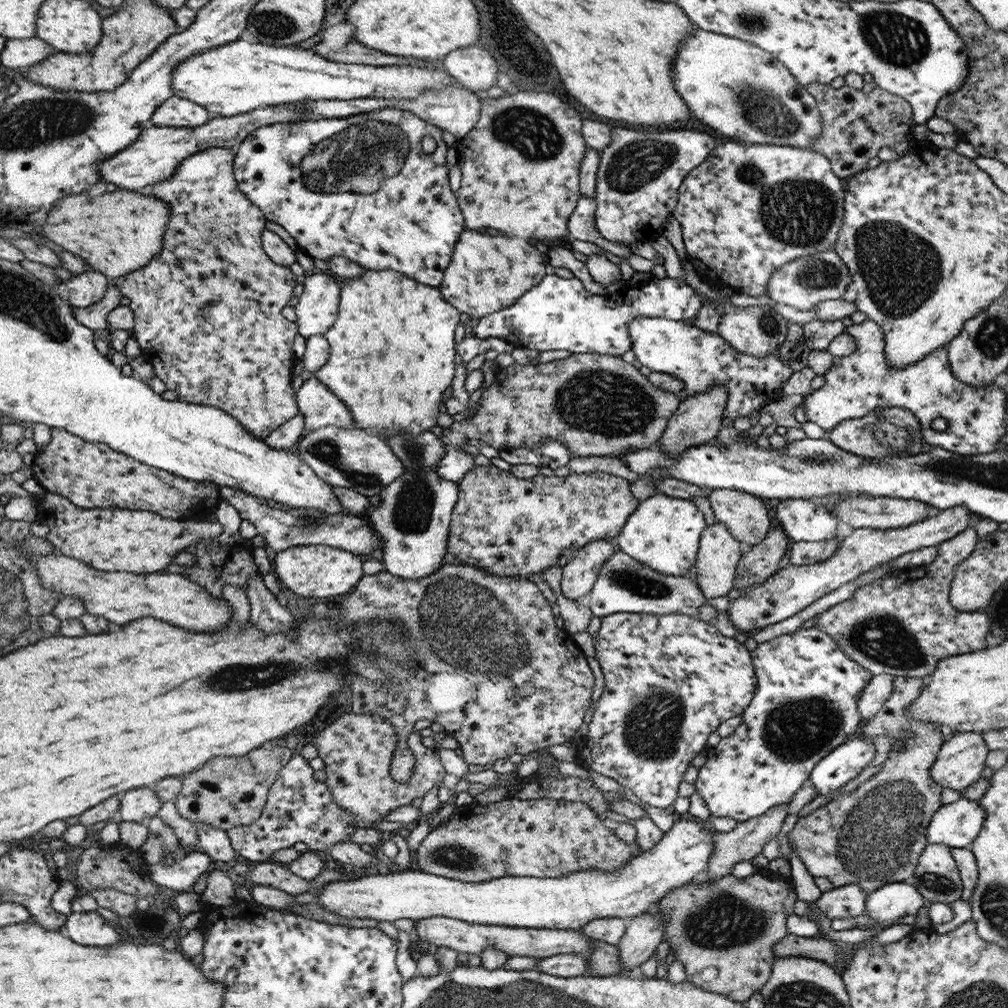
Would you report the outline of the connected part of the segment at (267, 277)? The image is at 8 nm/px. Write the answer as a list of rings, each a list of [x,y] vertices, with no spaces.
[[[213,146],[205,151],[197,152],[196,155],[185,159],[173,172],[173,175],[150,185],[145,191],[148,192],[148,195],[154,195],[160,200],[165,200],[170,205],[170,216],[166,225],[167,229],[163,234],[161,251],[157,252],[145,267],[126,275],[125,280],[118,288],[122,296],[130,300],[129,307],[133,309],[133,315],[136,317],[136,327],[130,332],[142,350],[141,357],[154,368],[155,376],[158,376],[166,384],[166,389],[178,394],[178,401],[220,408],[236,417],[254,436],[265,440],[267,436],[289,422],[300,411],[298,404],[296,404],[296,394],[294,394],[292,384],[290,384],[292,368],[296,364],[292,344],[294,344],[296,334],[300,331],[298,330],[300,326],[296,326],[297,321],[290,322],[282,316],[282,308],[292,298],[292,290],[296,286],[296,276],[290,272],[290,267],[286,265],[278,266],[278,263],[265,252],[261,240],[262,230],[266,228],[264,226],[266,224],[265,214],[262,214],[261,209],[237,187],[236,153],[234,149]]]

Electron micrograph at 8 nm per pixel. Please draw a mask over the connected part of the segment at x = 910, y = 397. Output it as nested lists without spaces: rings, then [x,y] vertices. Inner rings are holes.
[[[865,319],[862,324],[845,328],[856,341],[856,352],[834,357],[832,367],[824,374],[825,383],[819,390],[803,398],[804,414],[825,431],[848,419],[858,419],[874,412],[876,408],[905,408],[920,423],[926,446],[948,449],[964,456],[994,452],[1007,434],[1007,405],[1004,388],[998,390],[992,381],[990,388],[974,388],[950,372],[947,347],[932,352],[922,362],[894,370],[885,355],[884,329],[876,321]],[[934,418],[945,418],[947,427],[942,431],[932,429]]]

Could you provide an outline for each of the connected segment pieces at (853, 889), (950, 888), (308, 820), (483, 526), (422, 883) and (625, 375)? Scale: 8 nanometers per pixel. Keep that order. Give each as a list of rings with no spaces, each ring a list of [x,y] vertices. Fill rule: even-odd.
[[[857,884],[836,887],[822,892],[815,904],[828,918],[850,918],[866,914],[866,901],[869,895]]]
[[[928,844],[923,851],[917,871],[911,879],[905,881],[914,885],[926,897],[927,901],[949,904],[958,901],[963,893],[963,882],[957,868],[956,861],[953,859],[952,848],[938,844]]]
[[[294,754],[279,772],[260,819],[241,828],[231,828],[227,831],[227,836],[238,855],[262,863],[271,860],[274,852],[292,849],[298,842],[306,844],[311,851],[321,853],[338,843],[346,843],[359,828],[356,824],[348,823],[357,821],[356,816],[336,804],[329,785],[314,779],[314,770],[310,767],[309,760],[300,754]]]
[[[494,465],[474,466],[458,482],[460,498],[453,510],[448,551],[462,564],[476,566],[489,574],[524,578],[557,564],[564,548],[577,550],[596,539],[615,538],[629,522],[640,501],[630,491],[631,482],[607,473],[534,476],[519,479]]]
[[[678,819],[662,839],[650,850],[642,851],[624,867],[612,872],[580,871],[558,879],[538,879],[535,877],[510,876],[493,879],[486,883],[464,883],[421,871],[400,871],[391,874],[378,874],[360,877],[349,881],[330,882],[314,893],[318,904],[340,914],[340,916],[372,918],[372,920],[394,922],[400,918],[419,921],[430,917],[448,917],[467,923],[496,925],[516,928],[546,928],[556,930],[581,930],[585,924],[597,918],[629,919],[642,915],[650,905],[657,903],[674,888],[680,888],[700,878],[708,869],[714,853],[713,831],[702,828],[692,820]]]
[[[572,353],[571,356],[564,358],[564,360],[554,360],[553,362],[546,362],[546,364],[539,363],[538,366],[532,366],[532,364],[526,362],[524,365],[515,363],[508,367],[497,367],[494,374],[495,377],[491,386],[481,394],[481,398],[478,401],[478,411],[474,413],[474,416],[470,418],[467,417],[463,421],[454,421],[450,428],[453,431],[453,436],[459,437],[461,440],[476,438],[476,440],[482,440],[482,442],[486,442],[486,444],[496,448],[498,451],[510,447],[530,447],[532,450],[534,447],[539,447],[544,439],[558,439],[567,444],[567,447],[574,456],[573,458],[576,458],[576,456],[620,456],[622,453],[656,445],[664,434],[669,420],[682,402],[679,395],[672,392],[664,392],[664,390],[656,388],[656,386],[651,383],[649,377],[641,374],[638,368],[635,368],[632,364],[628,364],[628,362],[624,362],[624,360],[618,356],[600,355],[597,353]]]

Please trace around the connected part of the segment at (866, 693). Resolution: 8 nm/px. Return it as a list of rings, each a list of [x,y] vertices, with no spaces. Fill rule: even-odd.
[[[882,674],[873,676],[858,697],[857,707],[861,717],[866,720],[876,716],[884,701],[893,693],[893,676]]]

